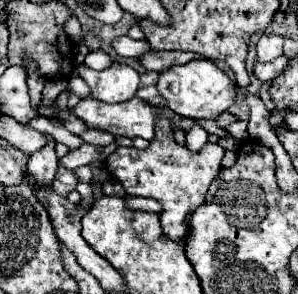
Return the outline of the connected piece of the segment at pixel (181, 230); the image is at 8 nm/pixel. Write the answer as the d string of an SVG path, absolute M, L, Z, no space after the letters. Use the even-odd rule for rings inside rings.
M156 121L156 139L150 141L148 149L134 147L118 147L106 159L106 171L118 179L128 195L144 195L152 197L162 205L160 221L162 231L168 239L186 243L190 225L188 217L206 201L206 193L214 177L222 169L224 149L214 143L206 143L206 147L192 155L184 145L176 145L174 133L166 121Z

